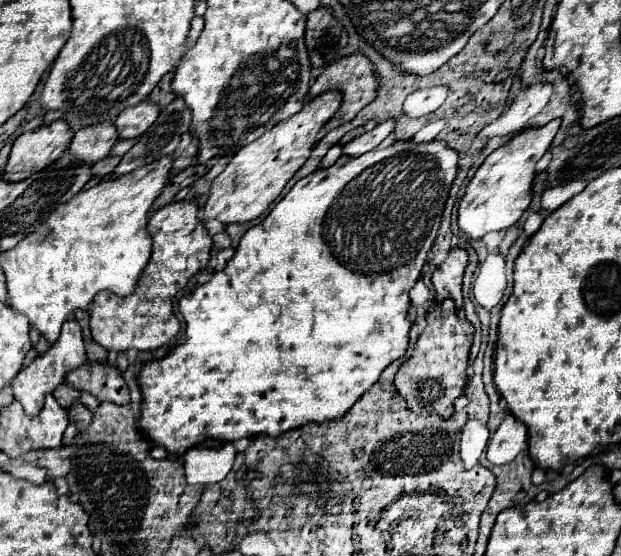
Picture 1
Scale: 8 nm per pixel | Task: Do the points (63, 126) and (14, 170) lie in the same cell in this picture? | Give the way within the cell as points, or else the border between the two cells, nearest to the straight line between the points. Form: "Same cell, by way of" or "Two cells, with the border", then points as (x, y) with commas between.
Same cell, by way of (45, 139), (17, 158), (12, 168)

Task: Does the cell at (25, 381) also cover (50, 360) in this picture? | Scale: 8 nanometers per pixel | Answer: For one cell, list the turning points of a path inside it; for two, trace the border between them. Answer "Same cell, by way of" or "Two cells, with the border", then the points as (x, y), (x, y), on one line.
Same cell, by way of (39, 373)

